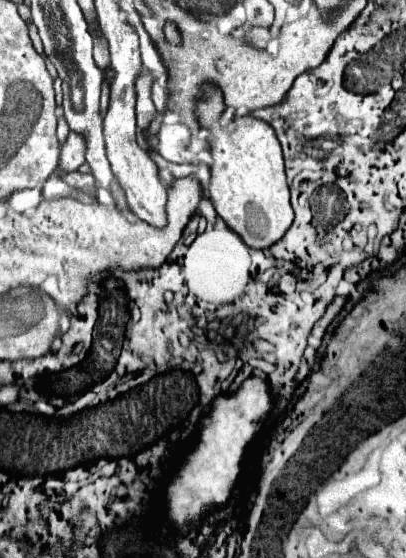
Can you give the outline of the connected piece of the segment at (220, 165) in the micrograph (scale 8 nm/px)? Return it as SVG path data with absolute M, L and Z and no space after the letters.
M205 80L199 90L201 92L195 100L197 122L213 134L207 142L213 158L209 196L215 210L247 246L255 250L269 248L293 222L293 208L289 204L289 188L283 170L283 152L275 130L269 122L255 116L233 116L229 124L221 124L221 116L225 112L223 92L209 80Z

